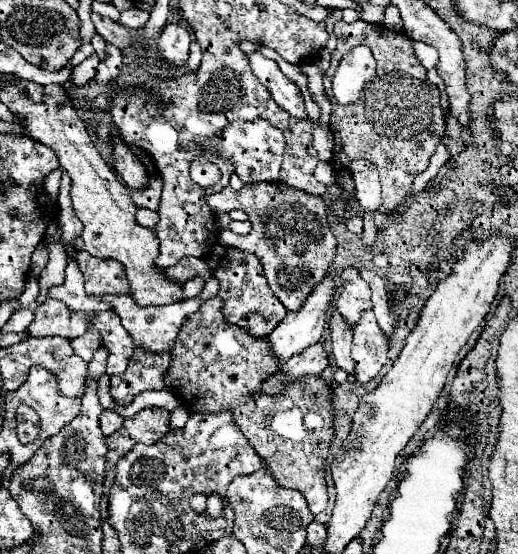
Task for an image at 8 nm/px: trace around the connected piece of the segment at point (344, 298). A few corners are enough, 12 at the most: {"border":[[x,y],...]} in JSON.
{"border":[[353,266],[339,272],[335,308],[349,326],[371,308],[371,290]]}

